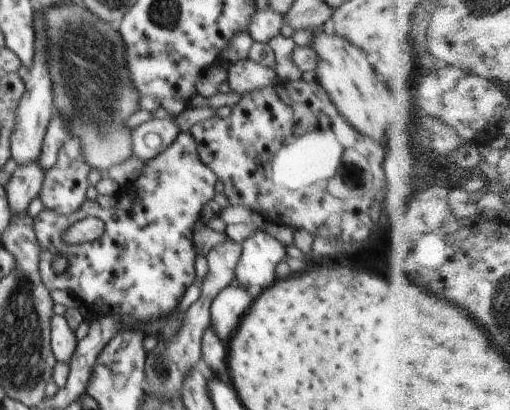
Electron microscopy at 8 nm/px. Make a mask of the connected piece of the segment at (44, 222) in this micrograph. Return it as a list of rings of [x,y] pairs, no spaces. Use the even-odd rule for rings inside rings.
[[[183,132],[179,133],[179,136],[175,138],[173,144],[170,144],[161,154],[155,156],[155,158],[149,159],[145,162],[146,166],[143,170],[142,175],[136,179],[135,181],[129,182],[130,184],[126,184],[121,186],[119,194],[117,194],[117,205],[115,206],[115,210],[113,209],[104,209],[102,208],[97,201],[91,201],[87,199],[82,205],[81,208],[70,215],[60,215],[56,212],[53,212],[49,209],[43,209],[37,217],[34,218],[34,229],[35,234],[37,235],[37,240],[39,246],[41,247],[40,254],[40,263],[38,264],[38,269],[40,272],[41,280],[43,284],[50,290],[68,290],[73,291],[79,299],[83,302],[89,304],[89,307],[92,308],[95,312],[97,312],[100,316],[109,316],[114,317],[115,315],[119,315],[122,319],[128,318],[131,315],[134,319],[137,319],[139,322],[148,321],[149,319],[157,319],[161,317],[165,317],[171,314],[172,311],[175,311],[179,302],[181,302],[181,298],[183,298],[183,294],[187,292],[187,289],[194,287],[196,274],[195,274],[195,257],[196,257],[196,248],[193,244],[193,227],[197,220],[200,220],[201,208],[205,206],[205,203],[209,202],[209,200],[213,199],[215,195],[215,182],[217,182],[216,174],[209,168],[198,155],[197,147],[195,139],[191,132]],[[87,216],[96,216],[103,220],[105,224],[105,231],[102,236],[92,242],[85,242],[81,244],[69,244],[65,243],[63,238],[63,233],[71,224],[75,224],[78,220],[81,220]],[[57,254],[65,255],[69,258],[69,269],[65,274],[59,276],[54,273],[53,268],[51,267],[51,262]]]

